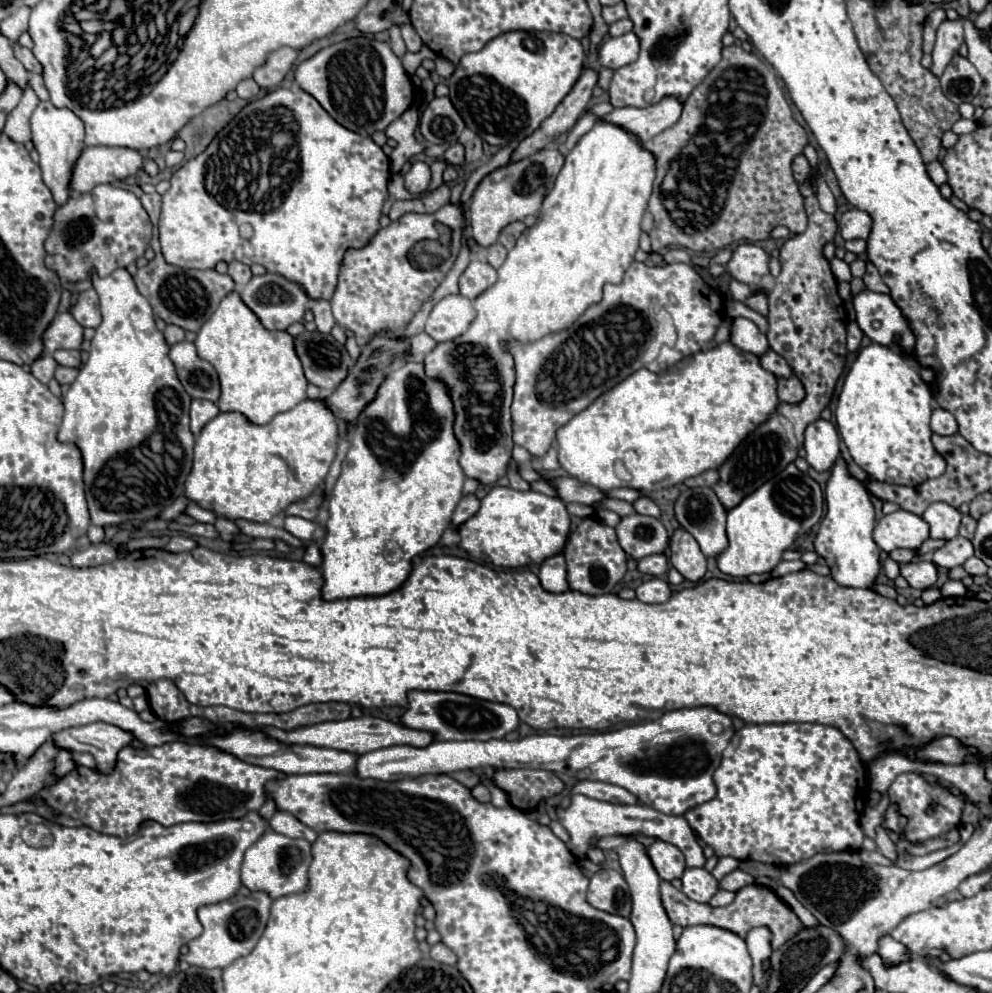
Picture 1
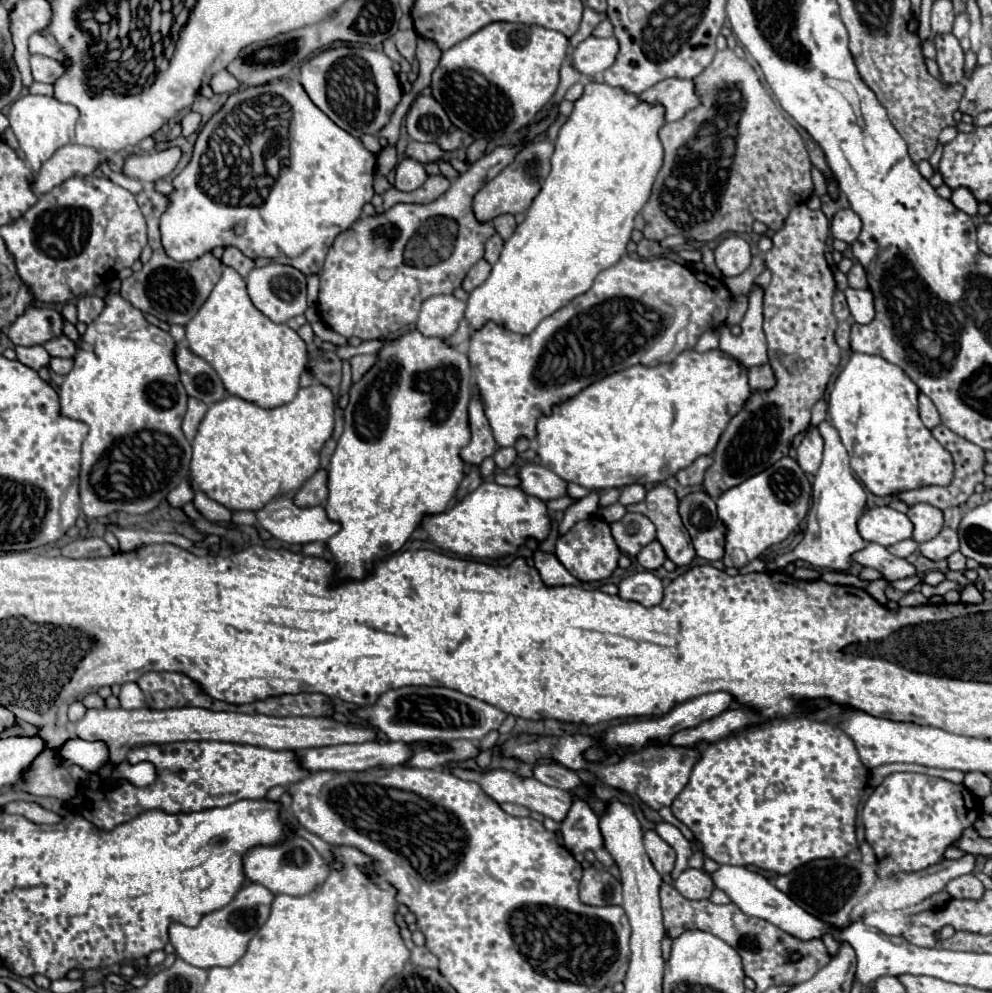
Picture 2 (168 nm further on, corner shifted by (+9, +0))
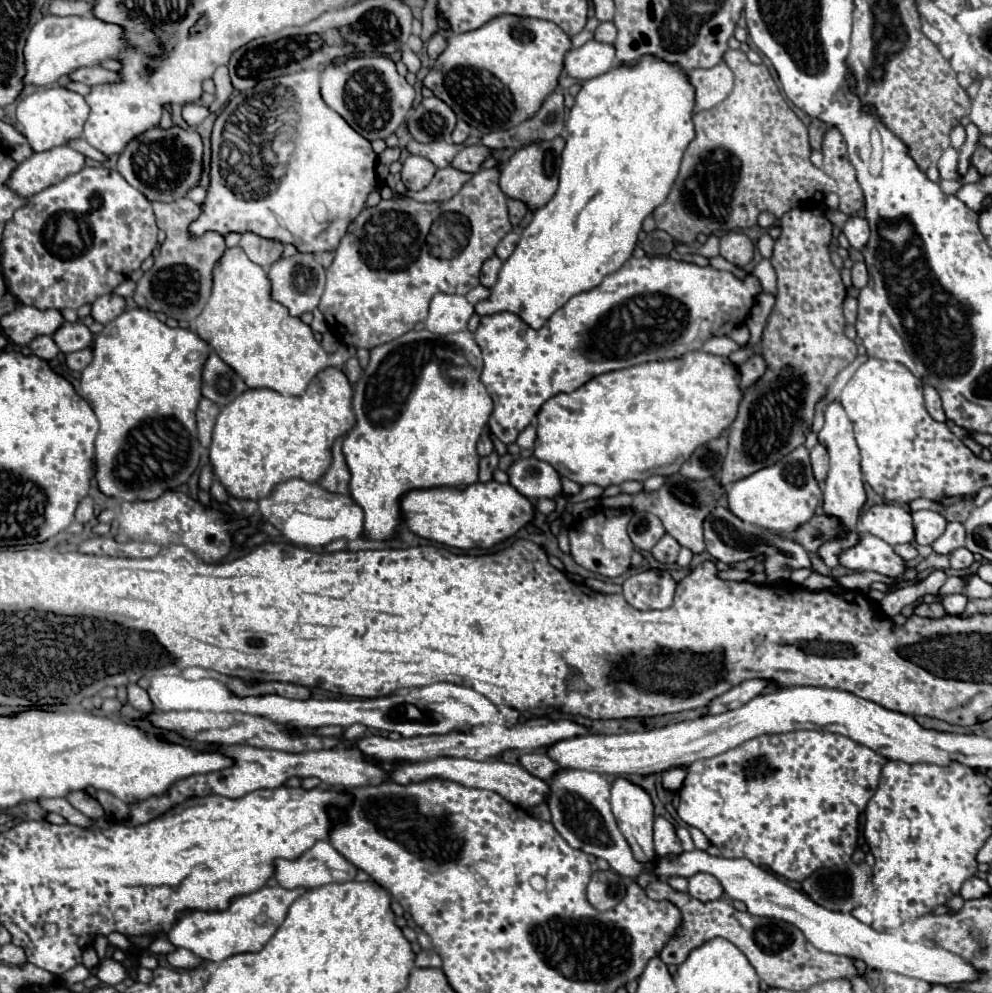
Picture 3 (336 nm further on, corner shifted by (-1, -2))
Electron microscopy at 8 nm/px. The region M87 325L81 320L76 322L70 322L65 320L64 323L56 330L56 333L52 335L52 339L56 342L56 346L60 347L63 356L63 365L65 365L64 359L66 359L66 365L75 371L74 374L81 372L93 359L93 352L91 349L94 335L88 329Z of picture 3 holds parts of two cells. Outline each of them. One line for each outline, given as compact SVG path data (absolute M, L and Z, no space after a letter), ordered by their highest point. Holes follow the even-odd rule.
M65 320L62 323L56 333L52 335L56 346L60 347L60 351L62 351L62 356L92 346L94 335L88 328L81 320L74 323Z
M86 347L86 349L80 349L80 351L63 355L63 365L65 365L64 359L66 359L66 365L68 365L72 371L75 371L74 374L77 374L91 363L93 352L91 347Z

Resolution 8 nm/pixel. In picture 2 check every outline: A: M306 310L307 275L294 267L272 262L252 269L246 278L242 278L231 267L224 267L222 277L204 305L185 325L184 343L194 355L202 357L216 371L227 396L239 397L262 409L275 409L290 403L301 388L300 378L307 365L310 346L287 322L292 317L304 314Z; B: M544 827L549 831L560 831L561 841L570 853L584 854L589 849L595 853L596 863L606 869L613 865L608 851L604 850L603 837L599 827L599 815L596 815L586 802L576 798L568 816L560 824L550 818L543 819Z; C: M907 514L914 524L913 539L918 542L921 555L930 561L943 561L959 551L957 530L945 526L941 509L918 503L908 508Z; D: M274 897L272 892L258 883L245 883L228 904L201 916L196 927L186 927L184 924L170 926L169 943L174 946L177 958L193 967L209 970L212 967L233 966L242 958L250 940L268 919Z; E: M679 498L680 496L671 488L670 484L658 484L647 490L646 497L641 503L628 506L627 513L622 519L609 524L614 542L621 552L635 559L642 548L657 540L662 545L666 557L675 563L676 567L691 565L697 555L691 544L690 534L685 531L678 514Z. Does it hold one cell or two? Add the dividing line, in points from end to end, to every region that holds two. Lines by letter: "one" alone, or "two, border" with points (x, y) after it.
A: two, border (245, 278), (247, 296), (251, 304), (273, 322), (286, 324)
B: one
C: two, border (944, 525), (935, 537), (919, 544)
D: one
E: two, border (627, 512), (641, 512), (655, 527), (656, 539)

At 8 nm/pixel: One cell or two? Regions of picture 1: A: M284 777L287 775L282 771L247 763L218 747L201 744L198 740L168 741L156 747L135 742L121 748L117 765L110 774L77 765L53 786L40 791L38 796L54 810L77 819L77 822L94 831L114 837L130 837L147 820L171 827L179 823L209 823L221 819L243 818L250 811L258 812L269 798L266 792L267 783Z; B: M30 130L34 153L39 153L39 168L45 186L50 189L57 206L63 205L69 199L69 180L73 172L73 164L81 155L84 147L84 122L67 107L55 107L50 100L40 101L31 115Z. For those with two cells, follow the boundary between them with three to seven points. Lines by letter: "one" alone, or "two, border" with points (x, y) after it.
A: one
B: one

